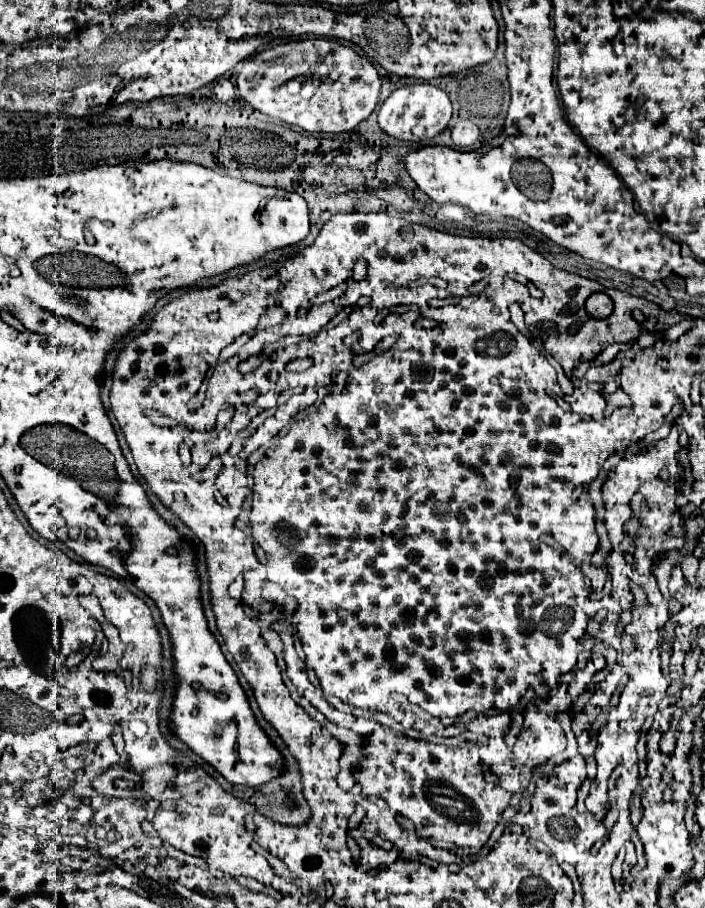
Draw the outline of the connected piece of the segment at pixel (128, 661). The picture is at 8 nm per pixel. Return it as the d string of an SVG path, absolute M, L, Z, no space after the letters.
M109 576L109 598L99 598L99 602L101 602L101 608L105 612L107 622L117 626L119 634L121 634L121 640L127 642L127 650L125 650L125 656L123 656L123 666L133 672L133 682L139 682L143 664L151 664L151 666L161 668L161 664L163 664L161 634L159 634L159 630L157 630L157 626L153 622L151 610L145 604L145 600L137 598L117 578Z

